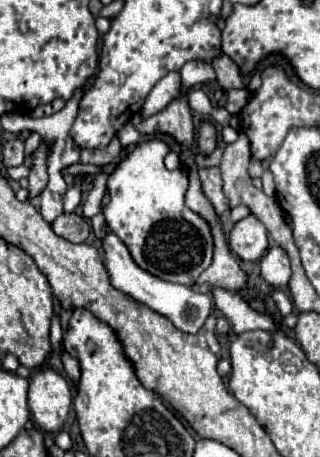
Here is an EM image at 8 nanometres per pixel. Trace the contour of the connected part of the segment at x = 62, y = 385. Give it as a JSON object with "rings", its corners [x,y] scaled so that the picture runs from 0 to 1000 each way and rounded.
{"rings":[[[150,801],[113,810],[88,849],[88,888],[106,923],[131,941],[175,950],[213,910],[219,884],[219,845],[200,823]]]}

